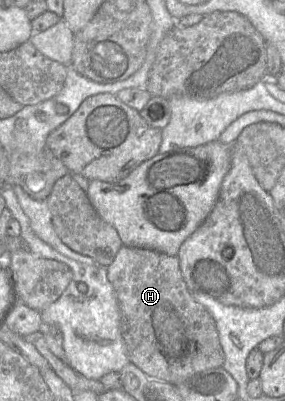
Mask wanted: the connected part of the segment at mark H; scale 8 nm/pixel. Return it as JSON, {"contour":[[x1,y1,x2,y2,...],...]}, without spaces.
{"contour":[[123,245,106,269,107,279,117,299,121,333,131,363,146,375,173,385,179,384,196,373,223,366,225,356,215,320,193,298,183,279,177,256]]}

